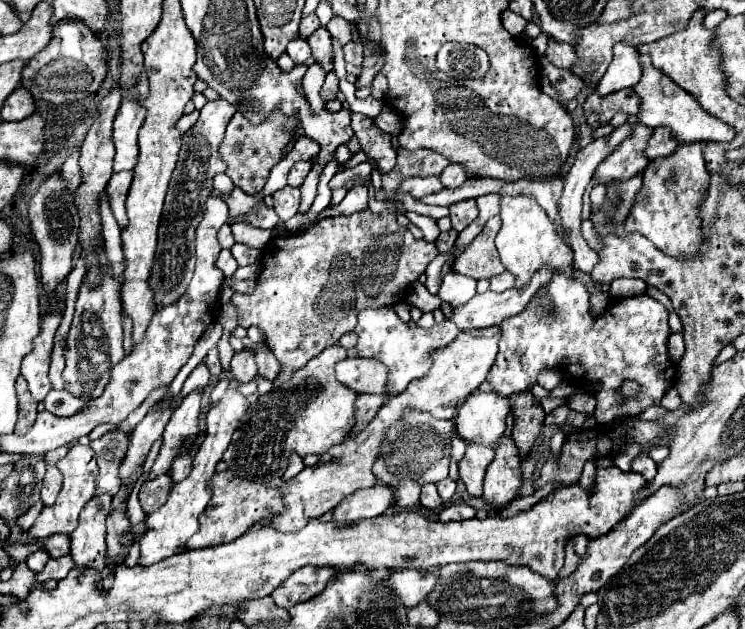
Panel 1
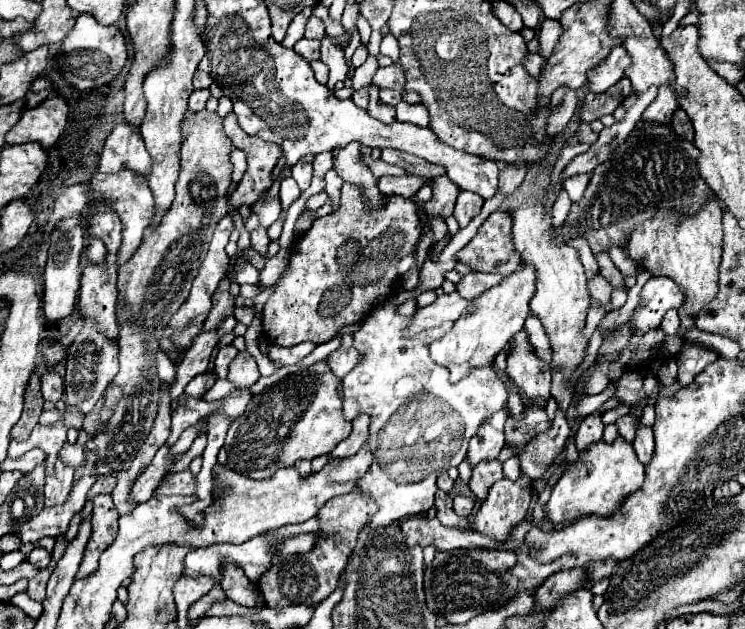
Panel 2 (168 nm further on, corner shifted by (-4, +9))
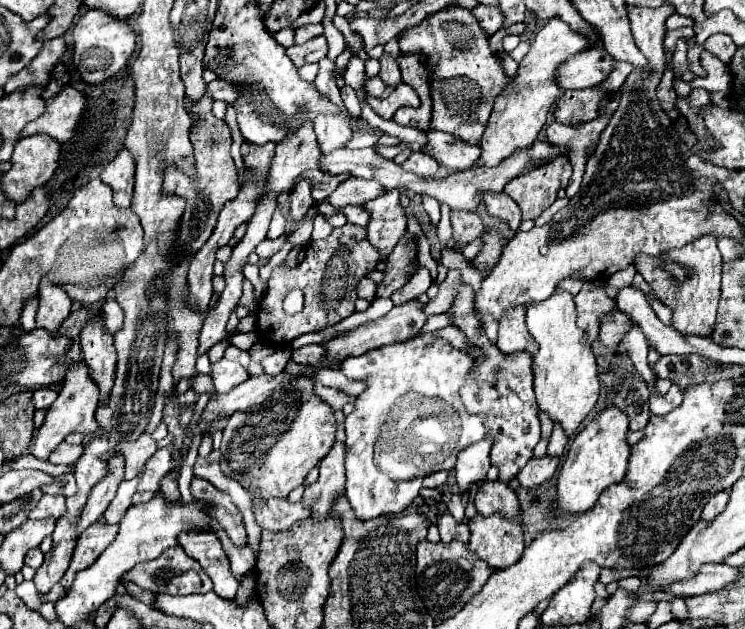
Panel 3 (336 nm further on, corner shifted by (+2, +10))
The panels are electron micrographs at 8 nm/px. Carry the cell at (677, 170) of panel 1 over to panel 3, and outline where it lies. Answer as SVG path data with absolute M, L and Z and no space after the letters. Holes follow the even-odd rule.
M707 233L681 249L669 249L661 253L661 257L645 257L641 253L641 257L635 257L633 265L637 267L637 273L641 273L649 287L655 291L655 295L661 299L661 303L673 311L673 329L683 335L703 337L713 331L717 303L721 295L721 255L717 249L717 237L713 233ZM667 261L685 267L689 277L683 281L673 277L669 271L665 271Z

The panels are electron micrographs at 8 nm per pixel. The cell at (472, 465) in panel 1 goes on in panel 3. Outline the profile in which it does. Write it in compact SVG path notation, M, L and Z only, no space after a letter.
M495 479L495 481L481 481L477 495L475 495L475 507L481 515L491 515L493 511L505 513L505 517L521 517L521 509L519 509L519 501L515 491Z

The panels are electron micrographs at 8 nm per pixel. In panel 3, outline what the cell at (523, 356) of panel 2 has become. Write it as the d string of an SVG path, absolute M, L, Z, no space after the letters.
M525 307L505 313L499 325L497 347L503 355L515 355L515 353L535 355L537 353L537 343L533 341L533 337L529 337L529 331L525 327Z

